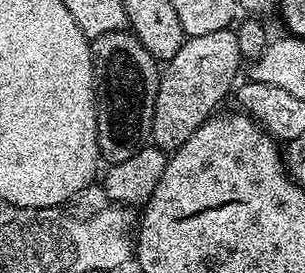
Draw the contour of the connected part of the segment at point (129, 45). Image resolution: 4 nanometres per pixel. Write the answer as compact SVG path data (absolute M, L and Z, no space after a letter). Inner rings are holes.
M128 30L102 34L90 41L90 47L92 50L92 83L96 90L98 150L101 161L111 166L118 162L126 162L126 158L138 154L138 150L149 143L161 69L158 67L158 61L146 50L146 46L142 46L142 42L138 42L138 38Z

